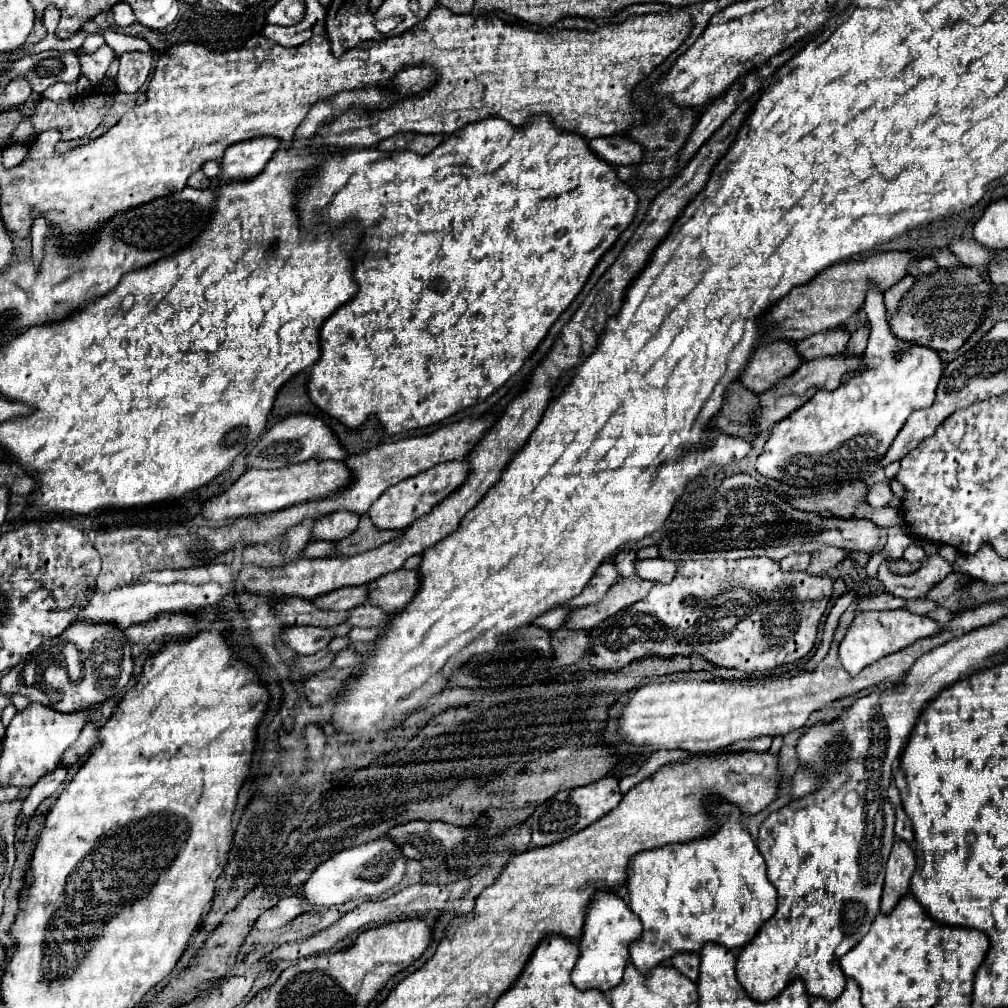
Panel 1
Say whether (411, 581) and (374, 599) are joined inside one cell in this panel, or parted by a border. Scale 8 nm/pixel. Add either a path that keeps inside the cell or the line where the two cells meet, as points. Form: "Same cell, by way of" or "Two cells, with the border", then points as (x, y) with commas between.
Same cell, by way of (402, 594)

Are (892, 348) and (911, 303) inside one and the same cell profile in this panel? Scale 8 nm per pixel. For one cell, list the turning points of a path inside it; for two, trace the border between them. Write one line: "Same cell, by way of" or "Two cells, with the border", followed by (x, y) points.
Two cells, with the border (887, 313), (885, 319), (889, 324), (891, 333), (897, 339), (900, 339), (902, 342), (914, 343), (918, 346), (930, 347), (938, 352)

